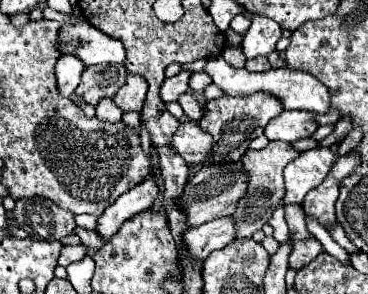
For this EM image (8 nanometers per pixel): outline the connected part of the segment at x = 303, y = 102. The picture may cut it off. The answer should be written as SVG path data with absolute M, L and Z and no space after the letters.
M213 56L205 64L205 74L211 76L213 84L219 86L229 96L249 96L255 92L265 92L275 96L287 110L309 110L309 112L327 112L329 110L329 94L327 86L323 86L317 78L307 72L293 72L289 68L265 70L265 72L249 72L245 68L233 68L223 60L223 56Z

